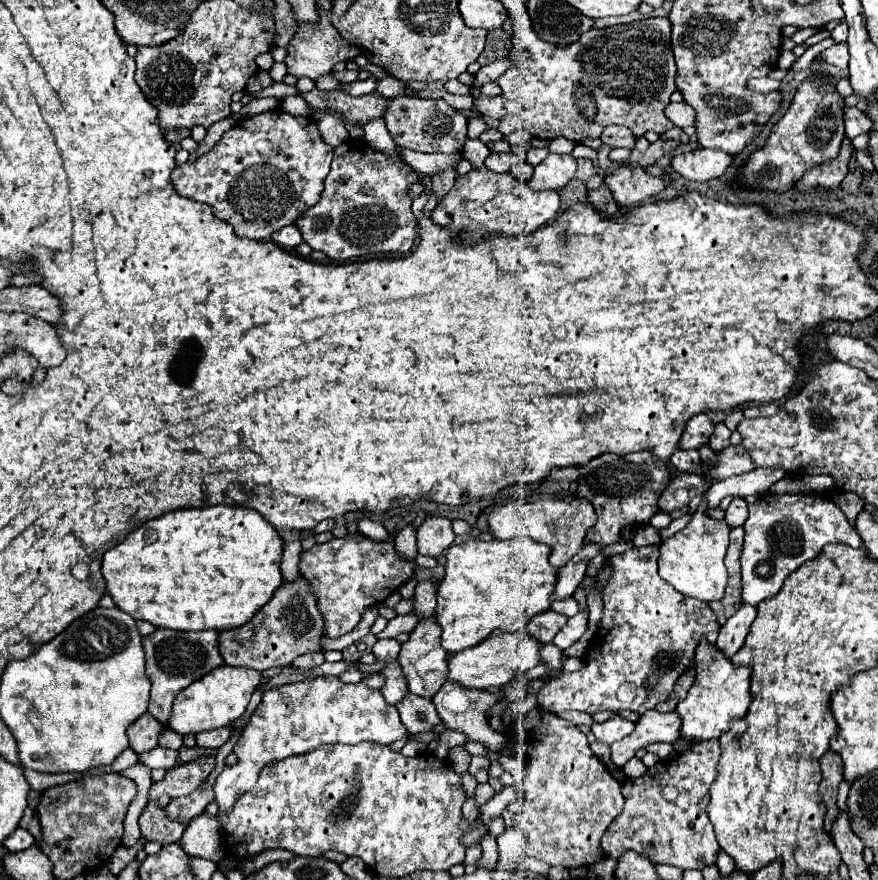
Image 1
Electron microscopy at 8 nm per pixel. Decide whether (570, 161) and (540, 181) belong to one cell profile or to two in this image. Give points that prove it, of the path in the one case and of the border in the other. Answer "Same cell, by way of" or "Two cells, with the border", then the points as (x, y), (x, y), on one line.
Same cell, by way of (539, 178)

